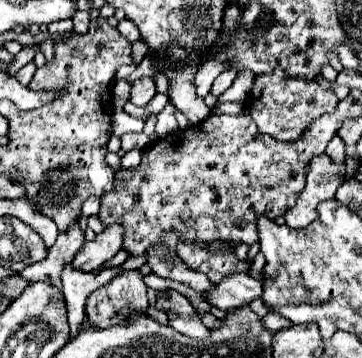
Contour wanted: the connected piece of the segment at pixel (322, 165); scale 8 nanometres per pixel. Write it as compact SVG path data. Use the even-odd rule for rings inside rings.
M325 153L311 159L305 189L299 193L295 207L285 211L285 221L291 229L305 229L317 219L317 205L333 199L337 187L345 181L345 165L333 163Z

